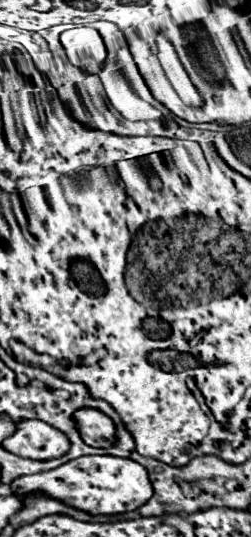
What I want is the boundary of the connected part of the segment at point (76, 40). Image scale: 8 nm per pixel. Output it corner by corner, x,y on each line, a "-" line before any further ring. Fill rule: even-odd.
78,25
60,35
60,43
72,65
86,73
100,73
106,59
106,47
96,29

